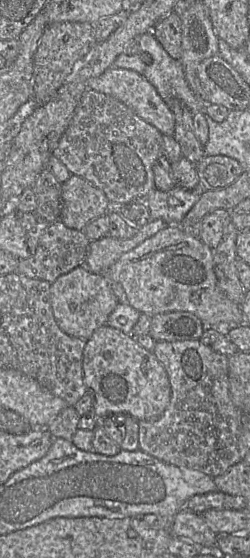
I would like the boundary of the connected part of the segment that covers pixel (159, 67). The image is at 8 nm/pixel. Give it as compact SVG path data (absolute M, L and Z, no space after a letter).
M148 31L139 37L139 47L140 54L129 56L125 53L121 53L115 59L113 66L116 68L133 70L142 75L156 88L163 100L168 99L169 97L175 97L181 100L192 112L192 114L200 111L204 112L207 104L196 97L189 87L184 75L181 61L170 57L170 55L155 38L152 31Z

